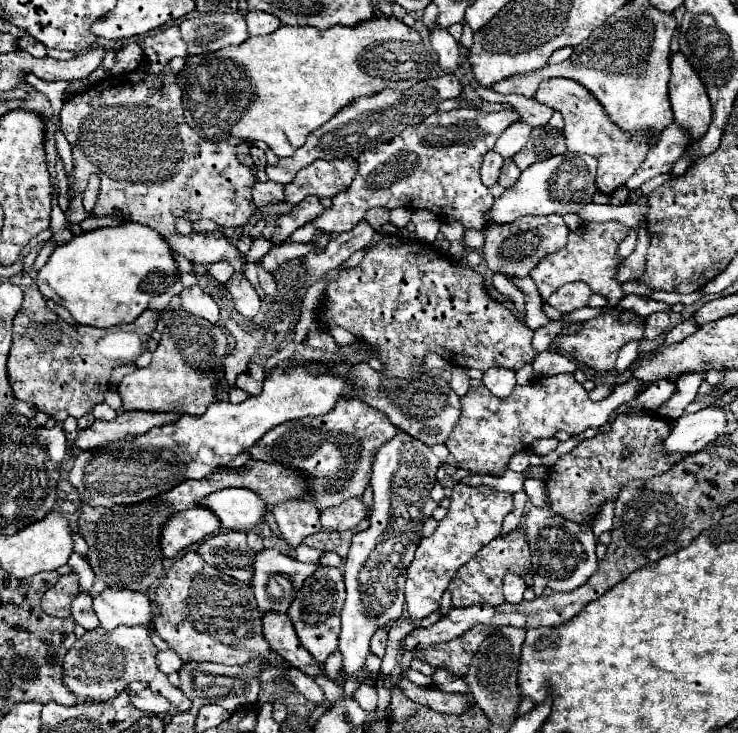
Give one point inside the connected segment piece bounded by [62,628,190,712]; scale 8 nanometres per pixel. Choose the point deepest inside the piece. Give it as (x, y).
(100, 665)

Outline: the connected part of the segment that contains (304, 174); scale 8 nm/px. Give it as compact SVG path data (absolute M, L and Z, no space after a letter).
M316 160L302 168L290 184L284 188L284 202L296 206L306 196L316 194L320 198L332 198L336 192L348 188L356 176L356 160Z

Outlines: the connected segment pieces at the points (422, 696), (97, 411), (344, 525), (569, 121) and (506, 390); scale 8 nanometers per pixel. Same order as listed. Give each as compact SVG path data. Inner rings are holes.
M402 676L398 678L398 686L404 690L404 694L416 702L428 704L438 712L448 712L448 714L460 714L464 708L468 708L468 702L472 698L468 694L446 694L438 686L428 686L428 688L418 688L410 680L404 680Z
M102 402L102 404L98 404L98 406L92 410L92 414L94 414L94 418L96 418L96 420L106 420L106 422L116 418L116 412L114 412L108 404L104 404L104 402Z
M348 498L338 506L330 506L320 514L322 530L348 530L358 526L366 518L368 506L362 502L362 498Z
M548 78L538 86L534 100L562 112L568 152L590 154L598 160L596 186L602 194L612 194L616 188L624 186L626 180L644 162L644 156L648 154L648 148L644 148L644 140L634 142L632 136L624 136L620 128L614 128L614 124L608 120L608 114L600 108L600 102L578 82L572 82L568 78Z
M490 368L482 378L484 386L498 398L506 398L516 388L516 376L508 368Z

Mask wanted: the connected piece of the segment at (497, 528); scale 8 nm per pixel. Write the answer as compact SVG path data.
M462 482L454 484L452 488L452 502L448 508L448 514L438 522L438 528L434 530L434 534L430 538L424 538L414 554L414 560L408 568L408 576L406 576L406 606L408 606L408 614L410 614L410 622L420 628L422 618L430 616L438 606L440 606L440 598L444 594L444 590L448 588L450 580L454 578L456 570L460 566L464 566L472 556L476 556L476 552L488 544L492 538L498 538L502 532L502 520L504 516L512 510L512 494L508 492L498 492L494 488L488 486L466 486Z

